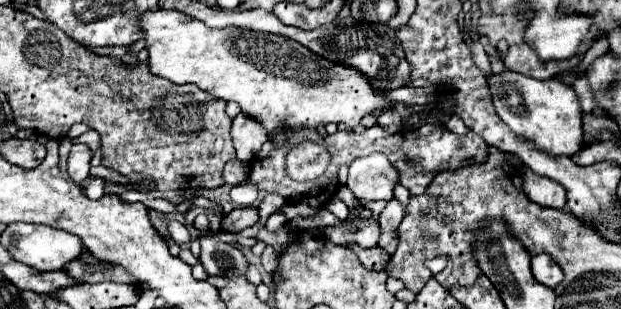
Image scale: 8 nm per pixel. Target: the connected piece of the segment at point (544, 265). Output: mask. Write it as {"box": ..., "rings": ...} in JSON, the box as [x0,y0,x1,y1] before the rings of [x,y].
{"box":[531,253,563,287],"rings":[[[545,253],[535,255],[531,259],[531,269],[533,269],[533,277],[547,287],[555,287],[563,279],[561,267],[557,263],[553,263],[553,259],[547,257]]]}

